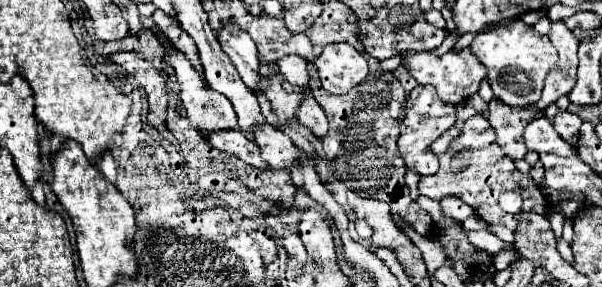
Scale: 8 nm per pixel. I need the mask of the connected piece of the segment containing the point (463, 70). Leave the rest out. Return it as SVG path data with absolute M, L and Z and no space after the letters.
M469 47L465 49L451 49L447 51L445 55L437 55L433 51L425 51L425 53L417 53L417 51L405 51L405 53L399 53L399 57L403 59L403 67L413 75L413 79L421 85L429 83L437 89L439 97L445 101L445 103L451 103L451 105L459 105L463 103L465 99L469 99L471 95L475 95L479 91L479 85L481 81L487 77L487 69L483 67L483 63L471 53Z

